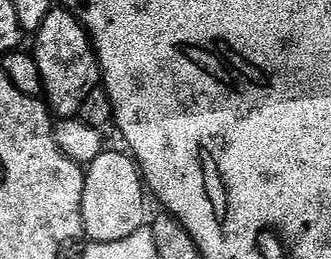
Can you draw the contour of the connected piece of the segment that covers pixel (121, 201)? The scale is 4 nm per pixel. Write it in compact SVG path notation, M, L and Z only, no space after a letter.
M105 149L96 161L87 165L82 191L84 236L94 243L124 240L144 228L143 197L145 185L138 164L130 154Z

